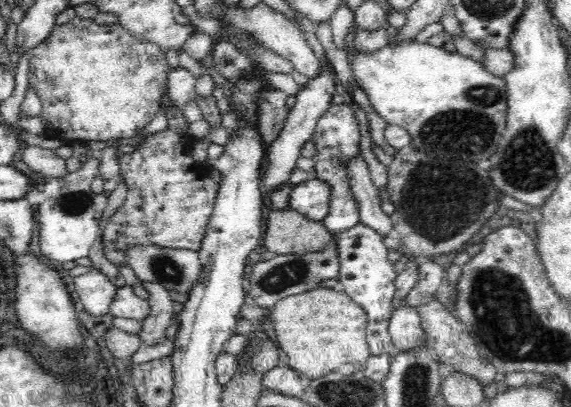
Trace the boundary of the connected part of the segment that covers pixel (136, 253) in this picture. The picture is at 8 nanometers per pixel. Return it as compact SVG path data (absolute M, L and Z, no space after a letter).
M151 245L149 247L135 247L129 253L129 262L139 280L148 281L150 284L161 285L165 291L172 293L177 298L185 299L190 289L199 281L202 270L199 252L173 248L163 248Z

